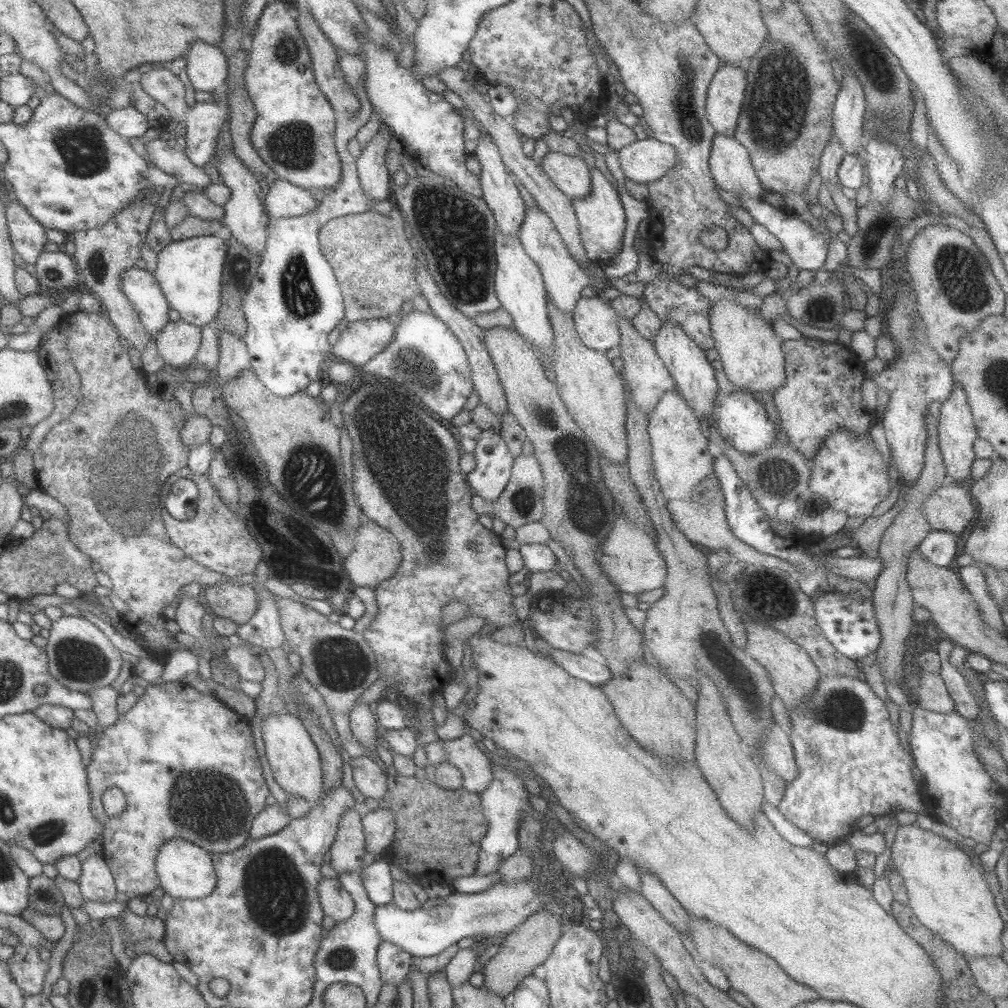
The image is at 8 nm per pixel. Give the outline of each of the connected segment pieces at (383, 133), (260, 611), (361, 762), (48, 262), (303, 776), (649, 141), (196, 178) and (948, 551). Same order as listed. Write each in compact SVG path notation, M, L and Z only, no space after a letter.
M391 128L380 130L357 158L357 172L362 190L371 200L392 199L392 173L386 167L388 144L394 136Z
M260 586L252 588L258 593L257 611L247 623L238 625L236 634L244 641L264 649L279 648L285 642L285 634L275 598Z
M370 756L352 757L353 780L356 788L367 799L381 802L387 792L387 773Z
M62 248L57 252L46 252L38 257L36 276L41 286L45 288L70 288L74 289L78 272L74 267L72 257L64 253Z
M289 712L269 714L263 722L262 736L273 777L282 789L306 799L311 805L319 802L325 785L321 756L302 721Z
M654 137L636 139L617 151L626 178L640 184L664 179L676 167L676 149Z
M161 137L147 143L142 151L146 151L152 164L168 175L175 177L178 183L186 182L192 186L206 188L213 181L202 167L195 166L184 151L170 147Z
M932 529L922 540L918 552L922 557L927 558L932 566L946 568L956 558L958 550L956 535L946 530Z

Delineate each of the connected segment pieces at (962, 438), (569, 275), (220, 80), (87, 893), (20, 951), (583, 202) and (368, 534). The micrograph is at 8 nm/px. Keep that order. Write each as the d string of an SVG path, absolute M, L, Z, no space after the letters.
M958 381L953 384L950 396L941 403L938 427L938 444L944 459L948 481L964 480L969 477L975 455L974 441L979 437L966 391Z
M538 206L527 208L518 237L528 256L540 267L548 298L553 300L558 310L573 315L576 302L582 297L580 292L588 286L590 276L571 255L550 217Z
M192 42L185 58L188 62L187 74L195 91L226 91L228 59L218 46L208 42Z
M100 853L91 854L81 862L82 874L77 880L85 900L112 902L116 898L117 886L114 875Z
M19 942L7 963L14 981L26 996L42 993L50 966L40 958L36 947Z
M591 170L591 193L583 199L571 199L579 222L579 231L582 244L586 249L589 260L610 260L614 258L623 247L626 228L625 208L619 192L612 182L598 170Z
M372 521L368 524L362 524L357 529L354 551L345 558L344 567L348 579L354 586L375 589L379 583L394 576L402 560L402 548L398 539L390 531L382 529Z

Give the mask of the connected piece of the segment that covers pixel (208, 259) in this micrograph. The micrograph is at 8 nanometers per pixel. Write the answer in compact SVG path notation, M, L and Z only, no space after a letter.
M223 234L214 236L196 236L184 240L172 241L157 254L157 267L153 270L155 279L160 283L170 307L180 315L180 319L194 326L213 325L221 308L222 277L226 262L227 243Z

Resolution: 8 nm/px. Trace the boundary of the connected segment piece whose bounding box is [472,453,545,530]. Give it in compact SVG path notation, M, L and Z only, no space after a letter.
M521 453L513 462L511 477L502 494L496 502L488 502L485 498L474 494L472 497L472 510L478 515L489 515L498 517L502 522L513 529L529 523L539 522L544 515L544 479L541 464L534 455Z

